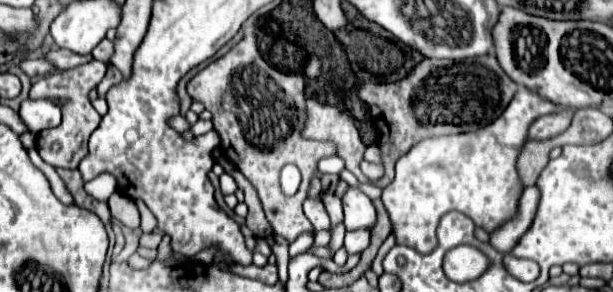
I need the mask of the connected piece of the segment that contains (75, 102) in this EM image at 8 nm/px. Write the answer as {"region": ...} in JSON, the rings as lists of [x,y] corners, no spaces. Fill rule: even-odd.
{"region":[[[89,61],[87,65],[79,65],[67,71],[55,71],[43,79],[39,79],[33,87],[29,97],[55,97],[59,99],[61,105],[61,125],[55,129],[43,129],[37,135],[37,151],[41,155],[41,159],[49,165],[63,167],[63,169],[77,169],[79,161],[87,157],[87,141],[89,135],[97,129],[101,115],[93,109],[91,101],[89,101],[89,91],[95,89],[99,85],[99,81],[105,77],[107,65],[101,61]]]}

